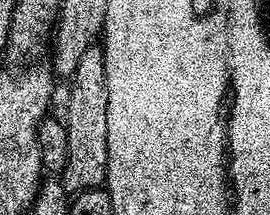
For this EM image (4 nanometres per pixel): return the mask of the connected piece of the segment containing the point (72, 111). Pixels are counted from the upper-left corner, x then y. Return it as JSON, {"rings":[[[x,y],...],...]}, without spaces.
{"rings":[[[94,45],[79,57],[79,65],[68,80],[69,100],[63,122],[67,129],[67,165],[59,172],[66,192],[91,191],[105,187],[107,177],[107,81],[105,52]]]}

